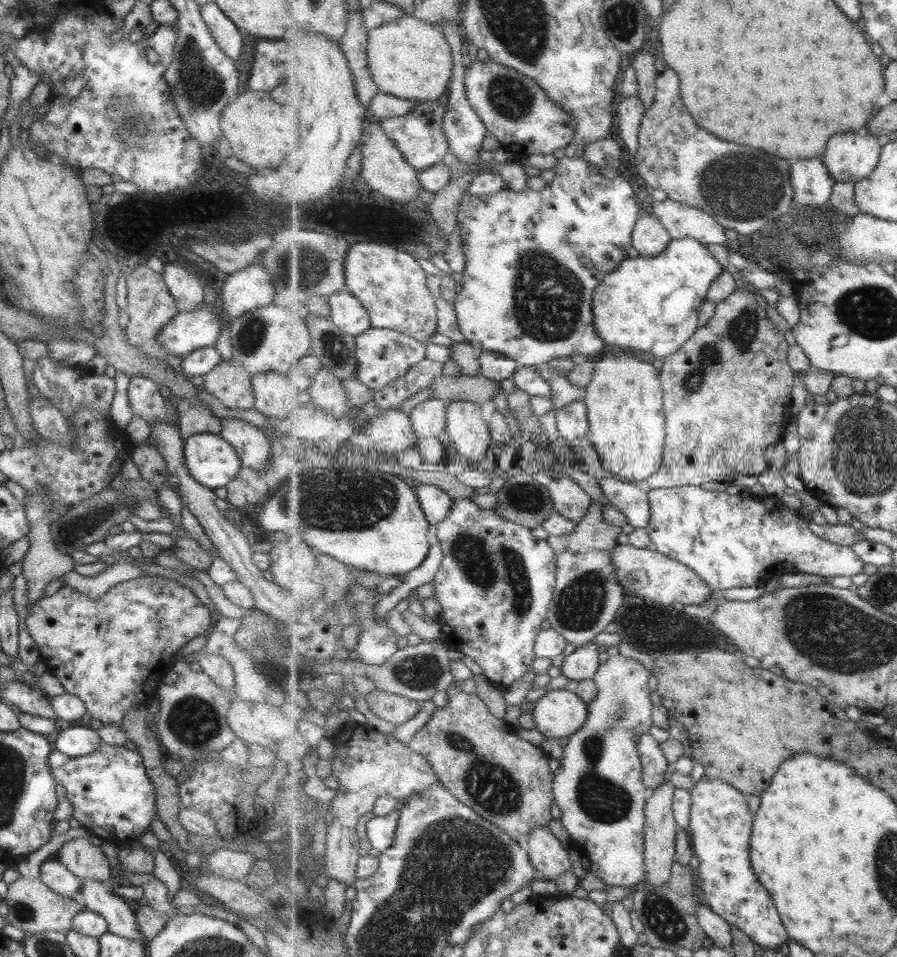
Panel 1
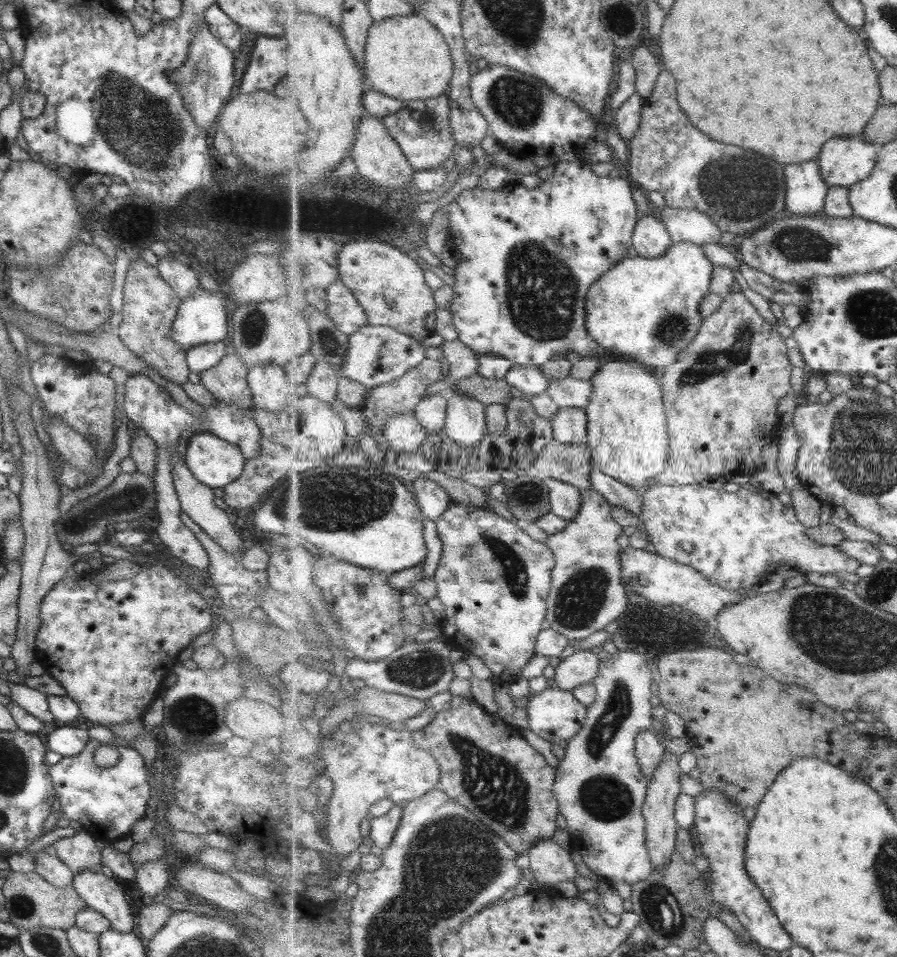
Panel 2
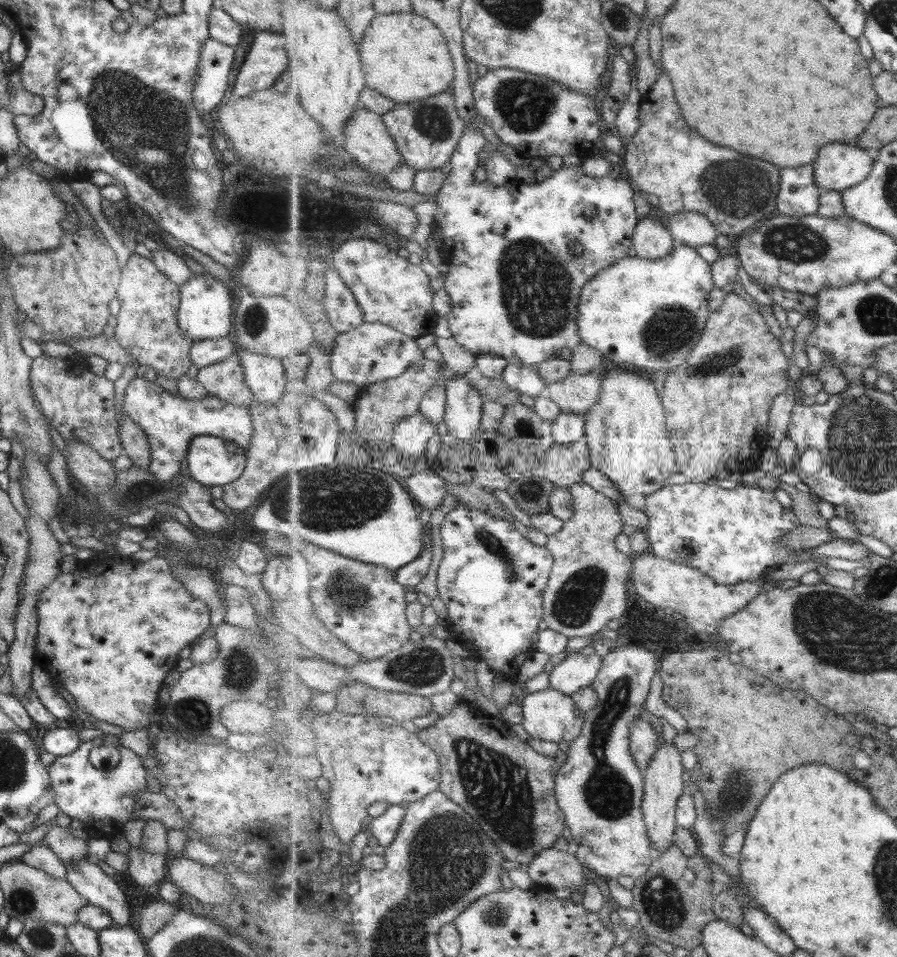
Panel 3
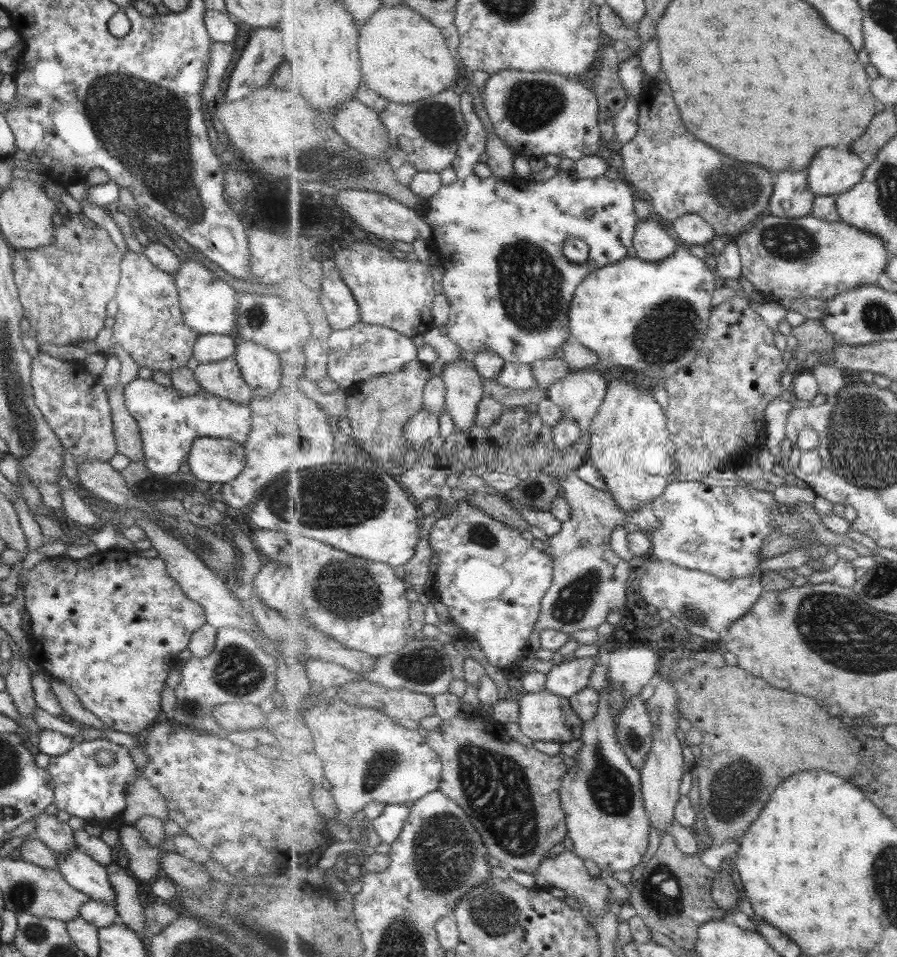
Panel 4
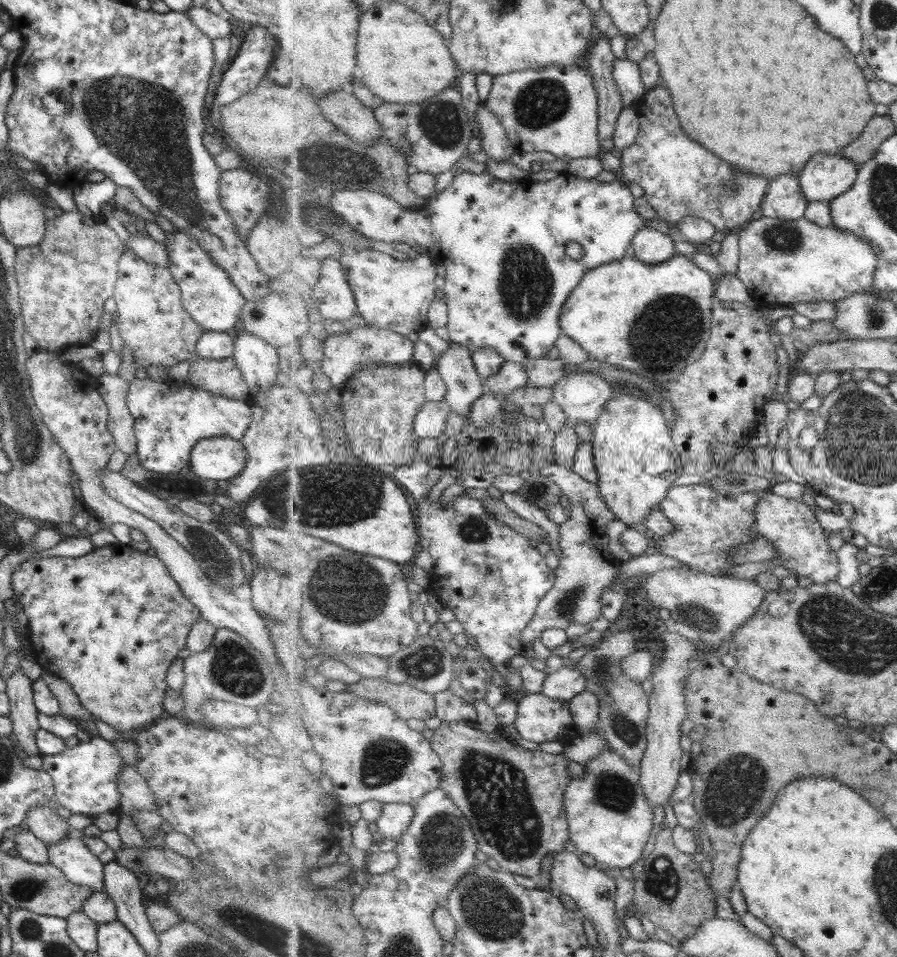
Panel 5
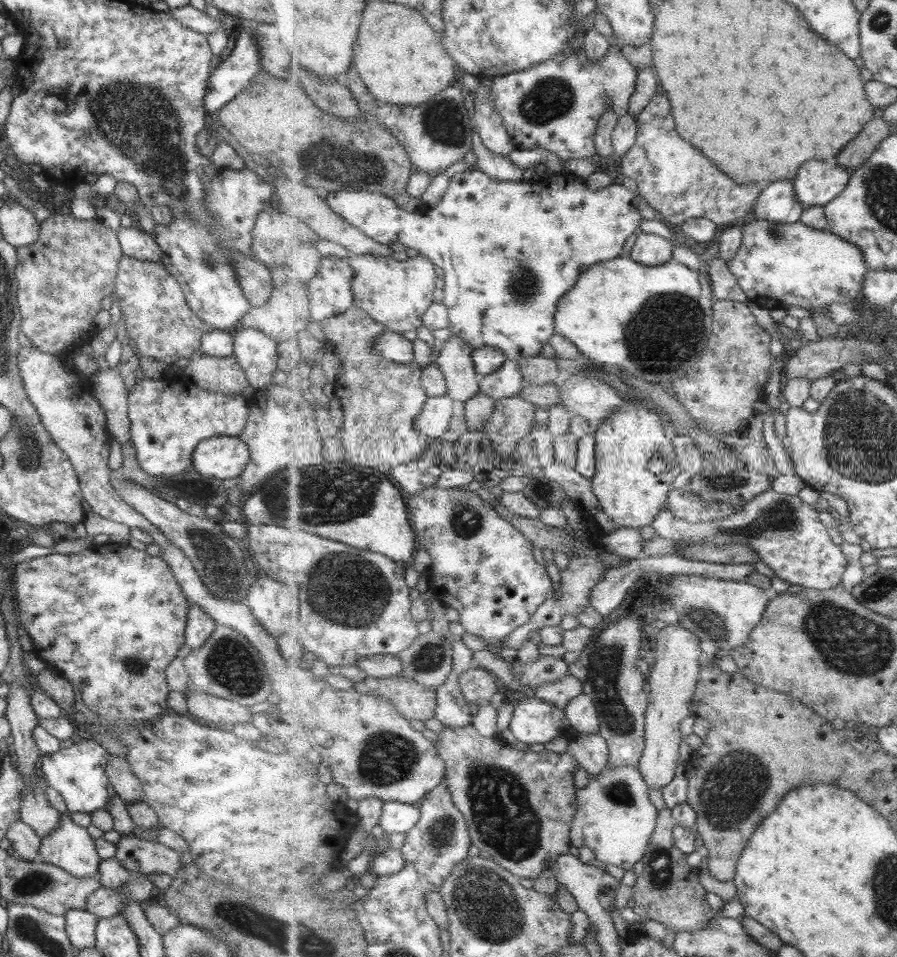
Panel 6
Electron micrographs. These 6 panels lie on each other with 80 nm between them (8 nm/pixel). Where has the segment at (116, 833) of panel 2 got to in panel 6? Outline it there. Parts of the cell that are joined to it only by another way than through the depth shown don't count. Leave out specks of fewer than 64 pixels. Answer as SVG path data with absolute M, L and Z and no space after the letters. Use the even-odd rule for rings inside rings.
M84 740L63 748L53 754L42 755L38 761L38 773L45 777L47 786L61 796L66 810L72 812L91 813L97 808L104 809L106 802L115 794L103 767L109 760L109 754L94 740Z

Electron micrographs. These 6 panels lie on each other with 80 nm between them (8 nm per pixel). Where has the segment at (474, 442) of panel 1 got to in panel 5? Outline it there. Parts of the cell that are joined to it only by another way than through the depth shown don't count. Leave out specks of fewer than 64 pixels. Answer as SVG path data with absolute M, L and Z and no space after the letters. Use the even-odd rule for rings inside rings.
M451 343L450 349L437 357L436 369L447 386L444 399L450 405L451 411L465 416L469 421L472 404L486 393L485 378L478 374L472 352L466 346Z

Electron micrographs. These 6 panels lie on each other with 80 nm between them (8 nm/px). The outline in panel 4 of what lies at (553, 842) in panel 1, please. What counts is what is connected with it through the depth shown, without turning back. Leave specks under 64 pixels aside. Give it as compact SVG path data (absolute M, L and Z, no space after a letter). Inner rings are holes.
M570 851L561 852L553 858L545 858L541 861L539 868L534 872L535 883L543 890L549 891L552 888L562 889L568 897L574 897L580 903L586 905L593 916L601 916L607 912L607 900L609 896L613 896L612 890L604 880L598 877L591 876L583 864L583 859L579 858L577 854Z

